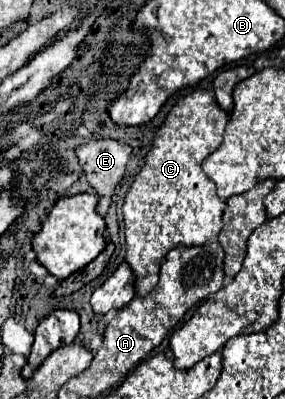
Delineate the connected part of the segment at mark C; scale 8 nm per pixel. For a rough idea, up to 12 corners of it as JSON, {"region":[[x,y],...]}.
{"region":[[213,92],[181,98],[123,204],[137,296],[165,254],[223,230],[201,170],[227,126]]}

